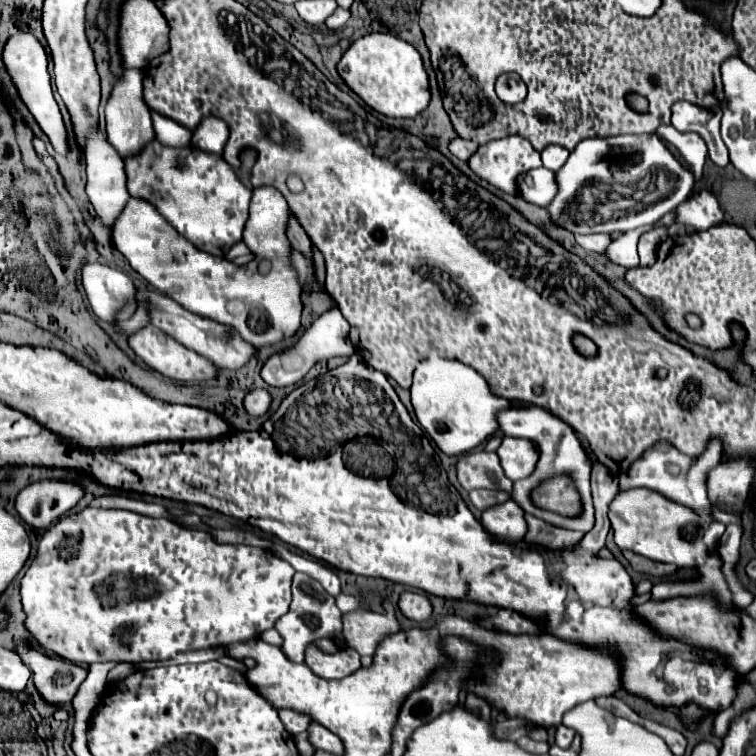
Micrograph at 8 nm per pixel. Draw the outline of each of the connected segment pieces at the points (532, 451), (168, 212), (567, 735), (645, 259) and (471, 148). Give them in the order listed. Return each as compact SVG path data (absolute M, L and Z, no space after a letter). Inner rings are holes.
M502 437L502 445L496 453L506 477L516 481L524 479L534 471L536 465L536 447L528 439L516 439L516 437Z
M152 141L138 157L126 159L126 175L130 195L154 203L198 249L224 257L234 243L242 241L252 193L238 181L234 169L222 155L206 153L196 147L174 153L174 149L166 149L164 145L158 145L158 141Z
M560 724L556 727L555 734L555 744L560 747L560 749L568 749L570 743L572 743L575 736L575 731L571 728Z
M650 229L640 235L638 241L638 253L640 253L640 265L650 267L656 261L658 245L666 239L666 229Z
M456 137L456 139L452 139L452 141L450 141L448 149L450 149L458 159L470 159L470 157L472 157L472 153L478 149L478 145L476 145L474 141L466 141L466 139Z

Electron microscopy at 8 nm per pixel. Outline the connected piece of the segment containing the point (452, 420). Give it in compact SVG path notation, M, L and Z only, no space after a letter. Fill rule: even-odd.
M440 359L434 365L418 367L414 371L414 383L410 387L410 393L412 393L412 405L420 425L446 455L462 455L478 447L486 437L492 435L492 431L496 431L494 413L504 407L504 399L492 395L488 391L488 383L476 371L472 371L460 361L450 361L450 359Z

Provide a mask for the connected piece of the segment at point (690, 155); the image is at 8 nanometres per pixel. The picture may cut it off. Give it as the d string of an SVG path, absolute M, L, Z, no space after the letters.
M662 125L656 133L660 139L666 139L682 153L682 157L688 163L690 173L694 175L694 181L698 183L702 179L702 167L708 157L708 147L704 139L698 133L680 133L672 125Z

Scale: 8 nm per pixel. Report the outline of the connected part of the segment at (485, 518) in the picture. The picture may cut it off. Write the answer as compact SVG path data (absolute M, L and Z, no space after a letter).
M514 501L494 505L482 513L482 523L490 533L502 537L504 541L518 541L526 535L526 519L522 509Z

